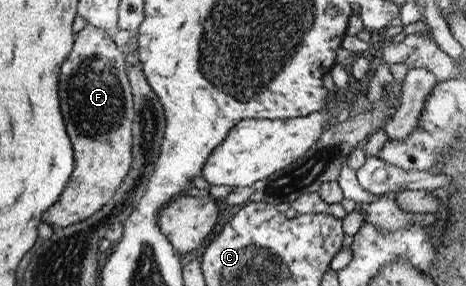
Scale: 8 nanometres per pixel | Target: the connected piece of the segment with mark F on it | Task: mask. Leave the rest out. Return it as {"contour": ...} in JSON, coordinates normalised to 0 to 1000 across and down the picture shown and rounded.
{"contour":[[[187,84],[161,119],[152,182],[133,220],[124,283],[129,385],[157,510],[161,566],[137,671],[133,671],[124,703],[90,748],[88,773],[107,780],[120,797],[152,790],[152,783],[206,748],[219,720],[236,706],[251,657],[266,636],[279,580],[283,580],[281,455],[290,416],[290,385],[268,199],[262,171],[245,150],[240,112]]]}

